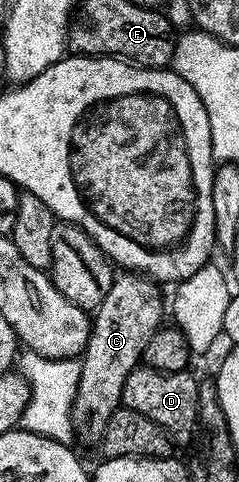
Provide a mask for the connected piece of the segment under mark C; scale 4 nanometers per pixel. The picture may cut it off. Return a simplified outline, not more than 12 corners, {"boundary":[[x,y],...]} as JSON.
{"boundary":[[114,276],[93,312],[71,406],[102,444],[129,373],[164,322],[160,284]]}

